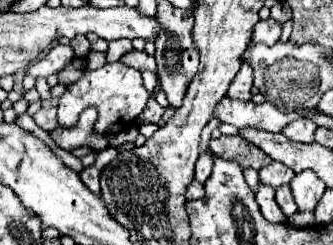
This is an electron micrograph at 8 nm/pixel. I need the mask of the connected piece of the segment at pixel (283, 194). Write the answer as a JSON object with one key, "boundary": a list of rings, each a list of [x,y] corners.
{"boundary":[[[284,184],[282,188],[276,190],[276,200],[278,200],[278,206],[282,208],[282,212],[286,216],[292,216],[298,210],[296,204],[294,204],[294,196],[292,196],[292,190],[290,190],[288,184]]]}

